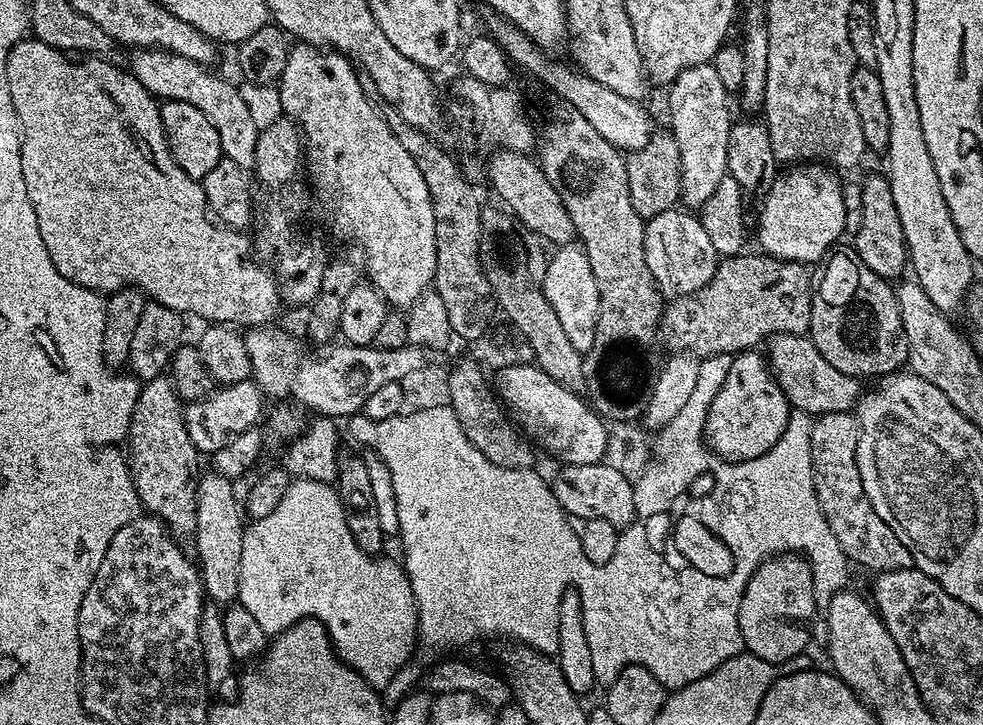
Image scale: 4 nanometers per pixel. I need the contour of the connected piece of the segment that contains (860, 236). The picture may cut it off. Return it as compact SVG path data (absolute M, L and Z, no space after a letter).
M887 175L868 176L860 184L862 192L862 222L854 235L854 251L856 257L874 274L878 274L884 280L892 282L905 275L909 267L908 247L906 238L902 234L902 222L898 218L898 206L894 206L894 194L890 191L890 182Z

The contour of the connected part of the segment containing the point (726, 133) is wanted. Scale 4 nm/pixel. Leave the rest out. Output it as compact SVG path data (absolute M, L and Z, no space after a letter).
M711 62L682 70L667 92L668 112L672 115L670 131L680 151L680 198L685 209L698 210L728 171L730 130L734 123L728 109L730 93L722 86Z

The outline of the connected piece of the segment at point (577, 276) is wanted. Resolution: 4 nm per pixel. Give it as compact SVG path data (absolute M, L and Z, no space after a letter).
M562 244L549 255L544 275L544 293L546 302L554 306L554 314L558 314L558 322L562 322L562 330L566 330L566 338L570 338L574 350L581 354L588 352L598 318L598 286L594 282L583 244Z

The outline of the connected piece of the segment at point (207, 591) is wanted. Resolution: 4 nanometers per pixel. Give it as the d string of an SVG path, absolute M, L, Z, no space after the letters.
M210 470L197 479L195 494L195 534L196 556L200 582L204 595L217 606L227 606L240 595L238 578L242 562L242 538L244 537L244 516L240 502L233 488L233 481Z

